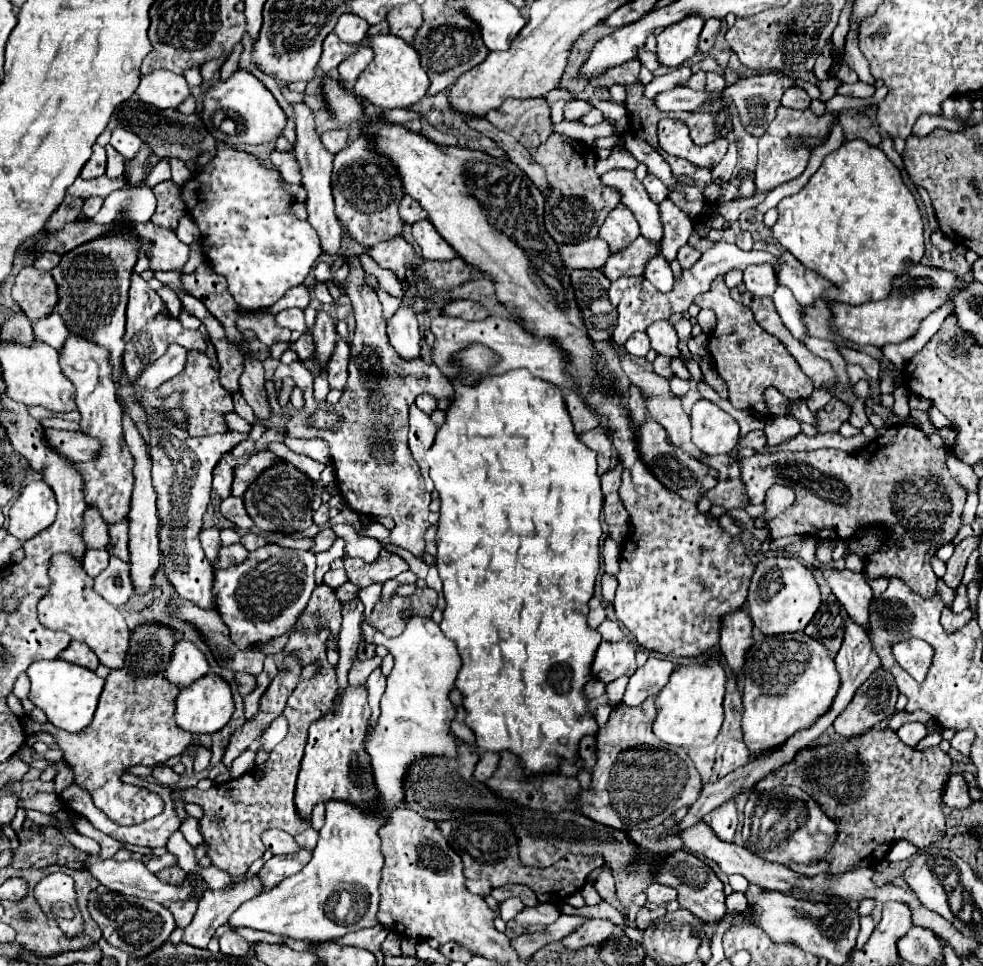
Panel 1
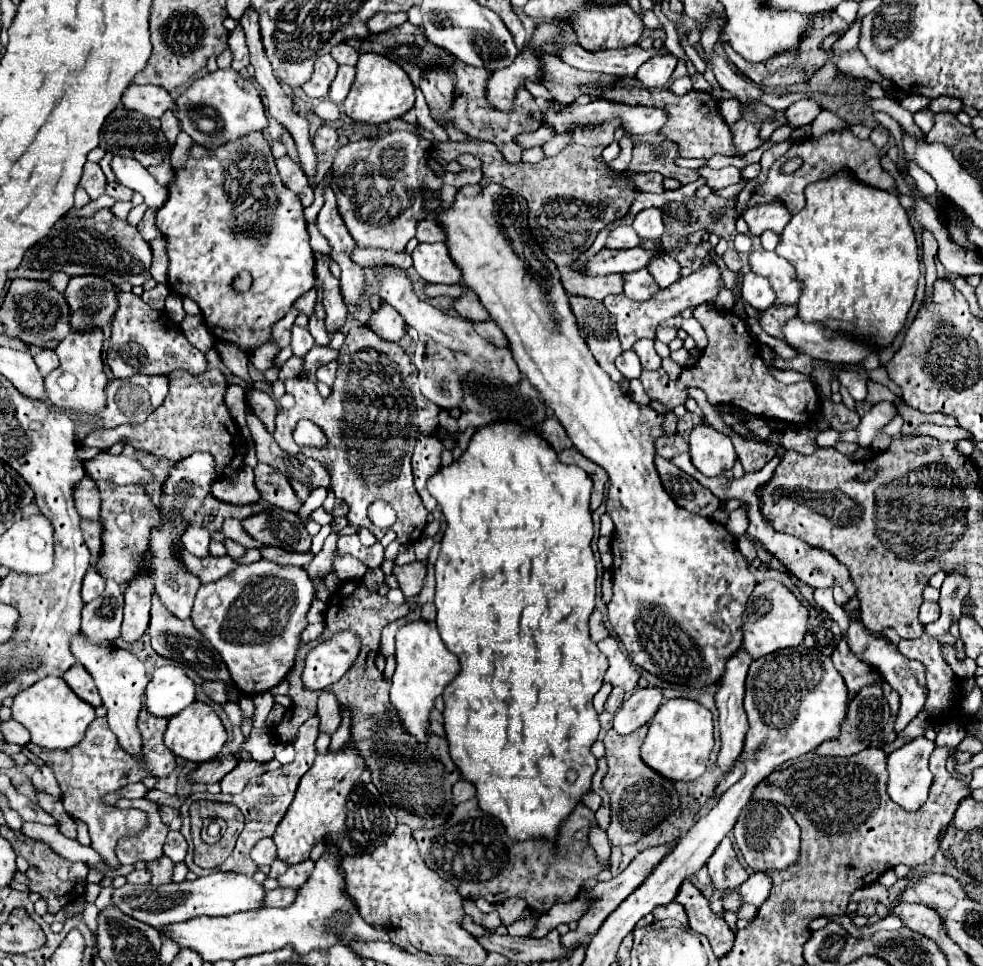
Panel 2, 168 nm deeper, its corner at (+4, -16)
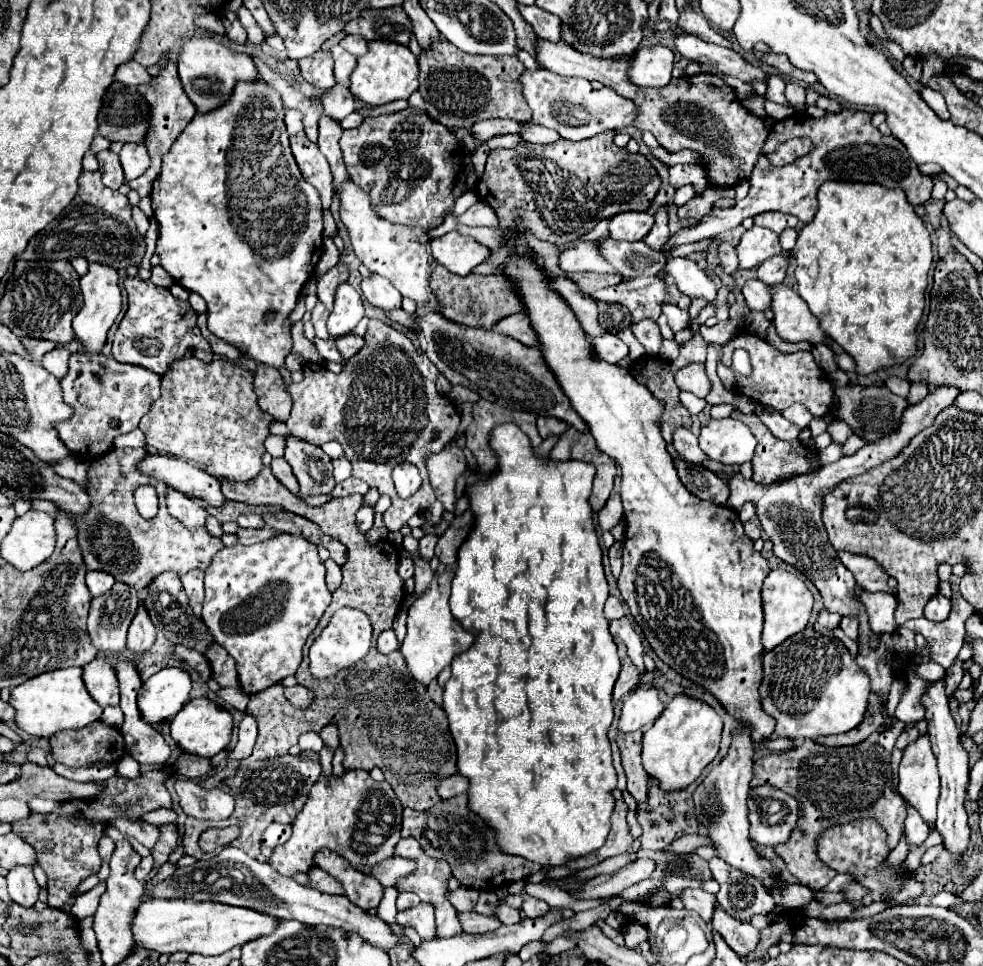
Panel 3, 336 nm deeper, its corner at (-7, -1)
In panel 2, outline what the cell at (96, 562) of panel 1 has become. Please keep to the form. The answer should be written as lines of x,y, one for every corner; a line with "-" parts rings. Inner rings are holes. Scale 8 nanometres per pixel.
89,568
83,578
83,588
81,588
83,602
89,602
89,600
95,600
97,596
101,596
103,588
105,588
105,580
101,580
101,576
95,568

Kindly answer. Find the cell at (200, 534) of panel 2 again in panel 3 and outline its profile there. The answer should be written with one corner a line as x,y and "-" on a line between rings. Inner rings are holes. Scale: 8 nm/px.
168,489
166,503
168,503
168,511
172,513
172,517
182,521
184,525
188,525
188,527
204,527
206,525
208,511
202,505
198,505
192,497
188,497
180,491

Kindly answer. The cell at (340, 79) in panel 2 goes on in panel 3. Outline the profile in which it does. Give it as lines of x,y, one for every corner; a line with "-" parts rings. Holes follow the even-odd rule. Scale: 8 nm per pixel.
334,45
330,51
332,51
334,63
336,63
336,65
334,65
334,77
336,77
336,81
348,85
348,79
350,79
352,71
356,69
358,57
354,57
352,53
344,51
340,45

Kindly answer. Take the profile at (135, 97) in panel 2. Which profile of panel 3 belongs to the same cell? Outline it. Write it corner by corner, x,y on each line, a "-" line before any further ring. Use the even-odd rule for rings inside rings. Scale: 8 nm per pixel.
128,61
124,65
120,65
120,69
116,71
116,79
128,87
138,87
144,83
152,81
152,75
136,61

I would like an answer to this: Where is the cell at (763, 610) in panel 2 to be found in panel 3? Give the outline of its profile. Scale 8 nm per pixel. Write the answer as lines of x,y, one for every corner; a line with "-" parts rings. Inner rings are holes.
776,569
776,571
770,571
764,581
762,607
764,607
762,645
766,651
770,651
776,645
780,645
784,639
788,639
790,635
796,635
806,629
812,607
814,607
814,597
812,597
810,589
806,587
806,583
802,579
798,579
798,575
794,575
790,571

